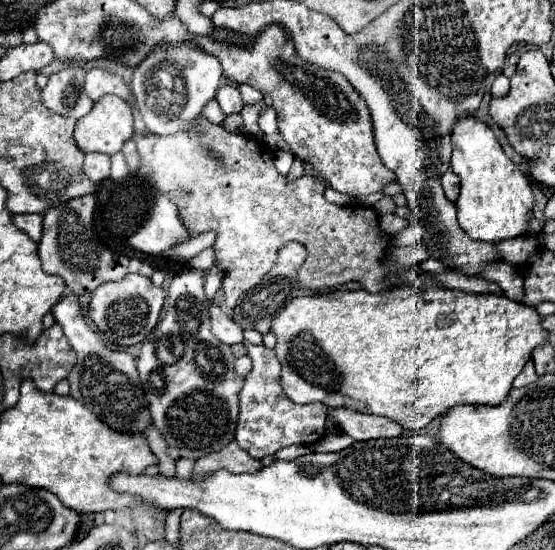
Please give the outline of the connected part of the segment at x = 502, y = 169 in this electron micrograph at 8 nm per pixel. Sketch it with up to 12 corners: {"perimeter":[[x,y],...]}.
{"perimeter":[[476,116],[452,128],[458,222],[472,240],[530,230],[534,194]]}

